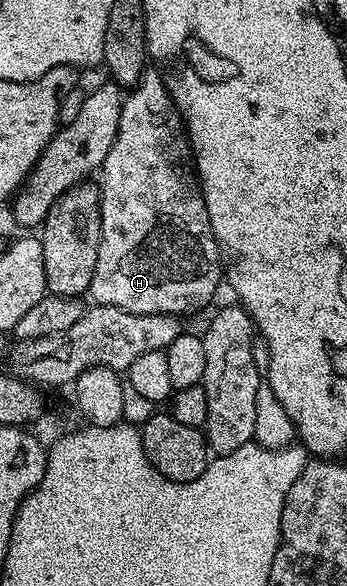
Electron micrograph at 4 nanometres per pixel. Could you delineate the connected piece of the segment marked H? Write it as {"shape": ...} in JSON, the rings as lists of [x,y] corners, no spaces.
{"shape":[[[146,67],[139,82],[128,89],[121,101],[119,114],[119,134],[115,134],[115,146],[111,146],[111,154],[103,162],[99,170],[99,187],[101,190],[101,241],[99,242],[99,259],[95,262],[95,278],[91,278],[88,295],[93,296],[94,305],[106,304],[119,310],[127,310],[131,314],[163,314],[164,316],[184,317],[184,312],[193,312],[201,308],[217,292],[217,283],[223,280],[221,251],[217,249],[217,239],[211,230],[211,222],[207,214],[205,199],[195,171],[193,153],[189,147],[189,133],[185,131],[185,122],[177,111],[175,102],[169,97],[165,80],[156,67]]]}

